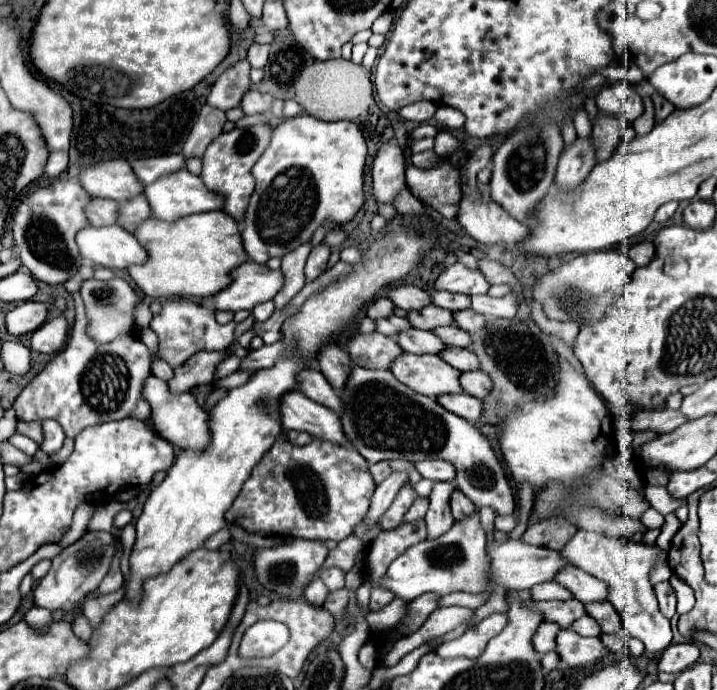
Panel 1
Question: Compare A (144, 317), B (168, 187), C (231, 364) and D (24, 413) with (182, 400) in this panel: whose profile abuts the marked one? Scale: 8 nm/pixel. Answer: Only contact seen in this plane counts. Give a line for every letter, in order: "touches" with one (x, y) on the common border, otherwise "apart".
A: apart
B: apart
C: apart
D: touches (145, 398)

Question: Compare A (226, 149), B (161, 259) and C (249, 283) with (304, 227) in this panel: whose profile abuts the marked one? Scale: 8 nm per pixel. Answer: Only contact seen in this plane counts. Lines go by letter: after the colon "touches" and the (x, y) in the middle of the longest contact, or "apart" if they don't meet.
A: touches (253, 176)
B: touches (242, 242)
C: touches (256, 262)

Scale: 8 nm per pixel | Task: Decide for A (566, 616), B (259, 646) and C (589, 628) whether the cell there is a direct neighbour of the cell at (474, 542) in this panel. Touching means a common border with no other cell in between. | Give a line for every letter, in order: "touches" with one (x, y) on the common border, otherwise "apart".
A: apart
B: apart
C: apart

